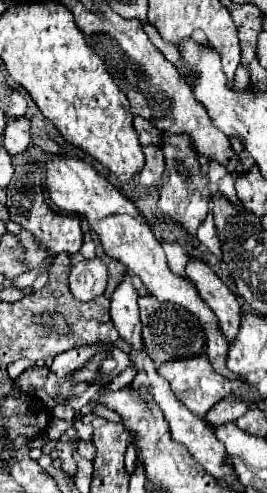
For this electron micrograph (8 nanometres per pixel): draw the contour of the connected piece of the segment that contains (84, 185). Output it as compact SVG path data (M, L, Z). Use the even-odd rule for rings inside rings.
M72 154L58 156L58 158L46 162L46 186L48 186L52 202L66 214L84 216L88 220L88 224L92 226L92 230L98 234L104 252L108 256L120 260L132 274L136 274L144 282L144 286L148 288L148 292L152 296L156 296L160 302L178 304L198 318L198 322L204 330L204 336L206 336L206 354L208 354L212 366L216 368L216 372L220 372L222 376L228 378L228 374L232 374L226 368L228 342L226 342L224 334L220 332L216 316L212 316L212 310L206 308L204 300L196 292L196 286L188 278L176 276L170 270L170 266L166 262L166 254L162 250L162 244L152 234L152 230L148 228L148 224L146 224L144 216L138 212L138 208L114 184L100 178L94 166L90 166L88 162L72 156Z

